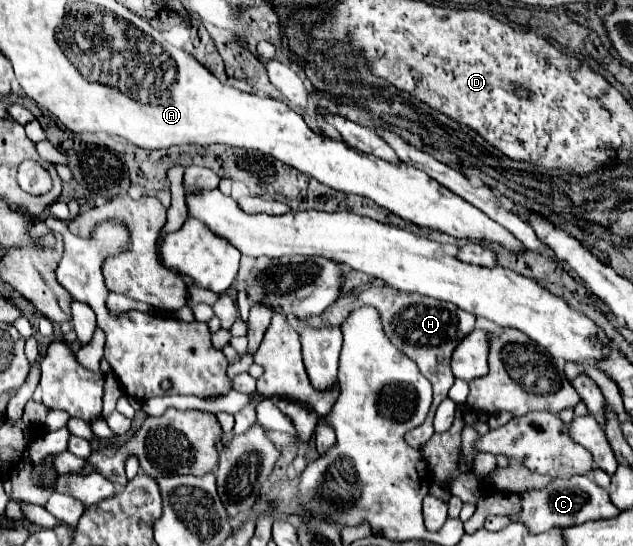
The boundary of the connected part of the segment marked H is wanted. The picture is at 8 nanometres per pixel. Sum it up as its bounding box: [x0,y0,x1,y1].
[323,284,475,448]

